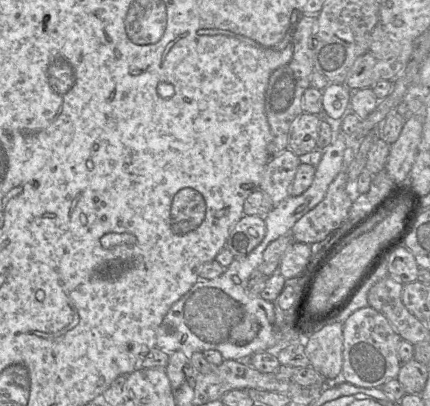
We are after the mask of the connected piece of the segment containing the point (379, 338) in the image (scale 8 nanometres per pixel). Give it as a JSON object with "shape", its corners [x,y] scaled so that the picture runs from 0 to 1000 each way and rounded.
{"shape":[[[865,754],[823,766],[798,793],[798,901],[791,936],[863,956],[888,953],[898,941],[923,931],[935,901],[926,877],[933,837],[902,783]]]}

